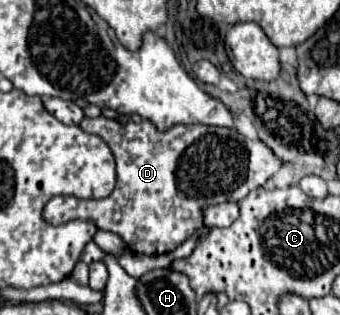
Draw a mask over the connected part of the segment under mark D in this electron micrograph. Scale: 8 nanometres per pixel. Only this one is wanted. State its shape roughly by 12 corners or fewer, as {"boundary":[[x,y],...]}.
{"boundary":[[103,116],[115,190],[55,196],[53,226],[91,220],[135,254],[173,252],[205,206],[285,166],[233,128]]}

